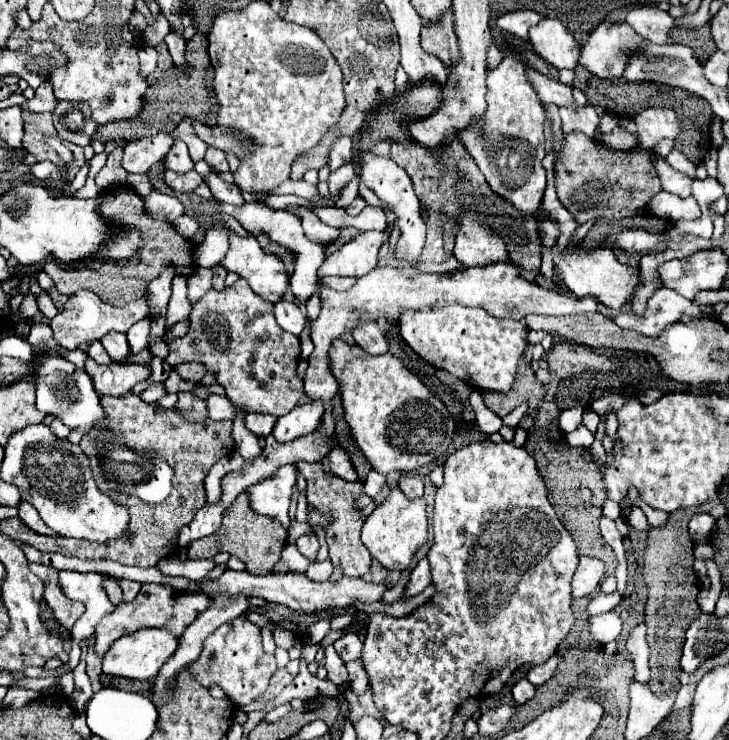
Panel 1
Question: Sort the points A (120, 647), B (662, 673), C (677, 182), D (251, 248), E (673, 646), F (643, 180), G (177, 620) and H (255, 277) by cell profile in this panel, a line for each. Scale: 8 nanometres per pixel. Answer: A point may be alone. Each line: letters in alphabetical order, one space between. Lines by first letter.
A
B E
C
D H
F
G

